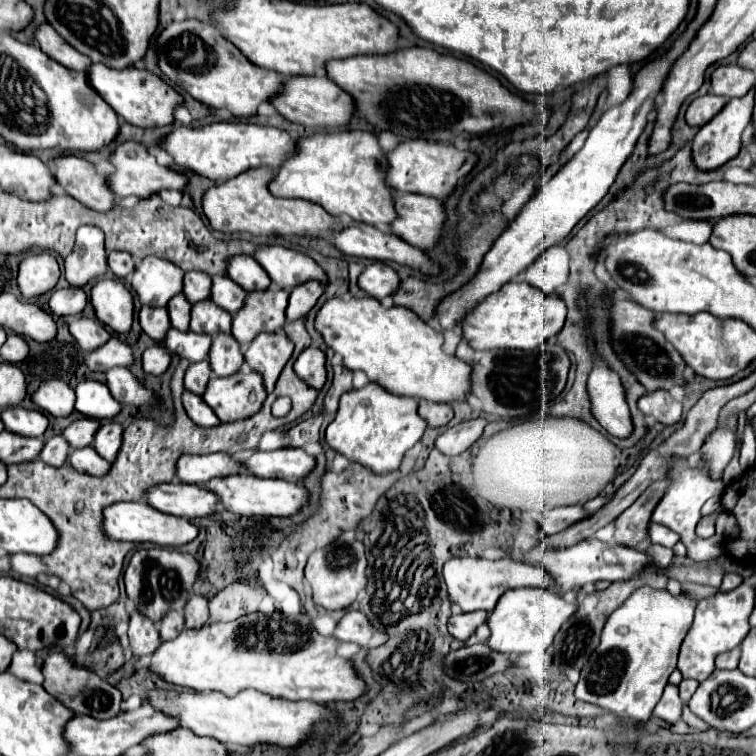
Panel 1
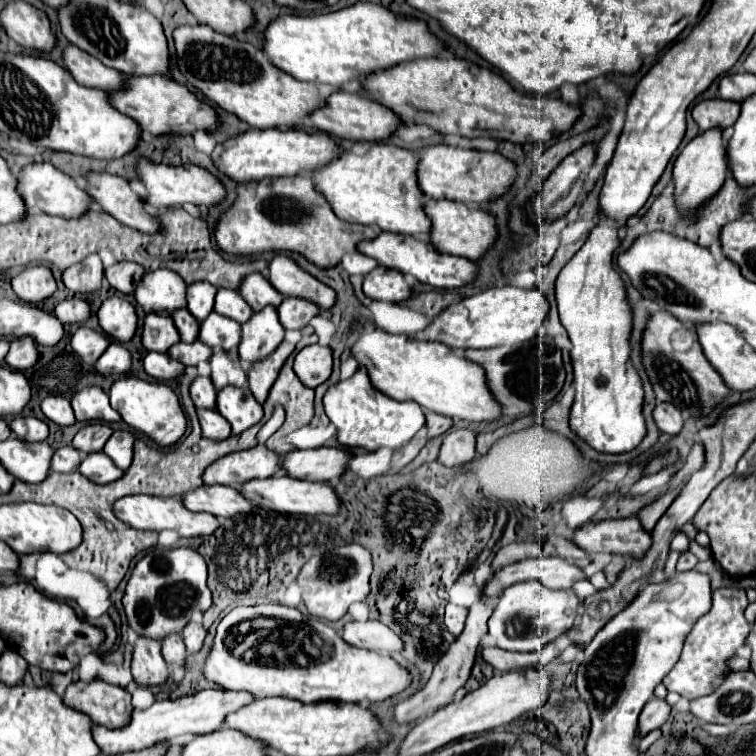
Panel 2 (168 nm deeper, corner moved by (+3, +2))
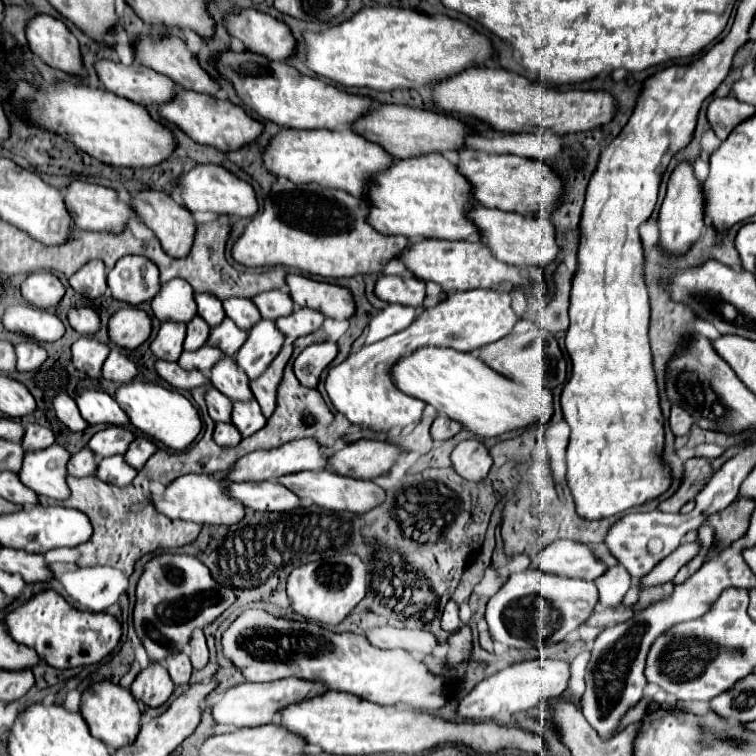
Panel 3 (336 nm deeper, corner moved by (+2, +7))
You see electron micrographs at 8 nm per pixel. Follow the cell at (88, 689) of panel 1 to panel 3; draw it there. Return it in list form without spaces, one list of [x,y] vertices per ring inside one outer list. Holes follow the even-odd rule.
[[[103,681],[103,683],[95,683],[91,689],[87,689],[83,693],[83,699],[81,699],[81,715],[83,719],[87,721],[89,729],[91,729],[91,735],[99,741],[103,741],[107,747],[113,747],[113,749],[121,749],[121,747],[127,747],[131,743],[135,743],[137,735],[139,735],[139,719],[141,719],[141,711],[137,707],[137,701],[133,699],[133,695],[119,687],[119,685],[113,685],[109,681]]]

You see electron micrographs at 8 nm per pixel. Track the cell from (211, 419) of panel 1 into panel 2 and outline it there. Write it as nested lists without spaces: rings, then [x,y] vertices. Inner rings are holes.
[[[196,408],[202,434],[212,440],[224,440],[224,436],[230,436],[230,424],[226,424],[226,418],[218,410],[206,410],[206,408]]]

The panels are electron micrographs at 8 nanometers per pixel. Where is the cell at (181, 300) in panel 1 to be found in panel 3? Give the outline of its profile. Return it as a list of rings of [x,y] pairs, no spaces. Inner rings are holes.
[[[199,315],[191,323],[187,323],[185,351],[197,351],[199,347],[203,347],[209,339],[209,331],[211,331],[211,327],[207,327],[207,323],[203,323],[203,319]]]

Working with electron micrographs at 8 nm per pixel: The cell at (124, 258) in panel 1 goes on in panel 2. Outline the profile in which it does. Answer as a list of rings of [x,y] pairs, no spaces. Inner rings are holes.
[[[116,262],[114,266],[106,268],[106,278],[110,286],[120,290],[122,294],[132,294],[142,274],[144,274],[144,268],[134,262]]]

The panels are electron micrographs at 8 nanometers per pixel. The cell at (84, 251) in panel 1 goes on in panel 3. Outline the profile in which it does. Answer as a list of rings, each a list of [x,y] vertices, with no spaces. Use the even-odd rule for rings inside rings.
[[[91,261],[87,265],[83,265],[71,279],[69,279],[69,285],[89,297],[89,299],[99,299],[107,293],[107,273],[105,273],[105,267],[101,261]]]

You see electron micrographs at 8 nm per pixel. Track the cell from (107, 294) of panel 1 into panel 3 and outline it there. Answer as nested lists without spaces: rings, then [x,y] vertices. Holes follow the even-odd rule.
[[[123,307],[109,319],[109,337],[121,349],[137,349],[151,335],[151,319],[143,309]]]

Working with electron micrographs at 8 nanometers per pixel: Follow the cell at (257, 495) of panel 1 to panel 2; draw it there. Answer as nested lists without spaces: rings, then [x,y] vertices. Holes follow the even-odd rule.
[[[272,476],[262,480],[248,480],[238,488],[238,492],[252,504],[260,508],[270,508],[274,512],[286,514],[334,514],[338,512],[338,496],[326,482],[306,482],[290,476]]]

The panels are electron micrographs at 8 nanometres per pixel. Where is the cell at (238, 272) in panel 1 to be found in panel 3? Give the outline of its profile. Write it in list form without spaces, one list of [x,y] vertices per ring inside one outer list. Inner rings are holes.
[[[281,289],[259,293],[259,295],[255,295],[253,303],[259,307],[261,317],[269,319],[269,321],[275,321],[279,317],[287,317],[295,309],[291,295],[287,295],[287,291],[281,291]]]

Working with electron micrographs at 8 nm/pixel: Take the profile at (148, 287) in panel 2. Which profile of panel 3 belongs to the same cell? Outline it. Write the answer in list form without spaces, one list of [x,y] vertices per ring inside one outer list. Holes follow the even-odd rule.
[[[171,279],[171,283],[161,285],[159,295],[151,301],[153,313],[159,321],[177,321],[189,323],[197,315],[195,293],[191,291],[189,283],[183,279]]]

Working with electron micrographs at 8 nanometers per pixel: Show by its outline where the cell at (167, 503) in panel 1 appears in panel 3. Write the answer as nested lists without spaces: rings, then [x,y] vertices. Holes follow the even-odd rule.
[[[277,481],[263,483],[233,483],[229,487],[231,497],[243,501],[245,507],[255,511],[291,511],[301,507],[301,499]]]

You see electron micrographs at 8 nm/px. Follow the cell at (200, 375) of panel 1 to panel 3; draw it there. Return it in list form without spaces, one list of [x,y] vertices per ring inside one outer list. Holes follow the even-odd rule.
[[[211,387],[205,401],[207,401],[209,415],[215,423],[231,423],[231,409],[233,409],[231,399],[227,399],[223,393],[219,393],[215,387]]]

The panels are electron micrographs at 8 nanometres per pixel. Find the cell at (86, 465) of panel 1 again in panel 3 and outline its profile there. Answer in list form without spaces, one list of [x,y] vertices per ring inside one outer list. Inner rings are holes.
[[[115,455],[111,459],[99,461],[97,477],[103,479],[105,483],[111,483],[111,485],[117,485],[117,487],[125,487],[137,477],[137,469],[131,467],[121,455]]]

